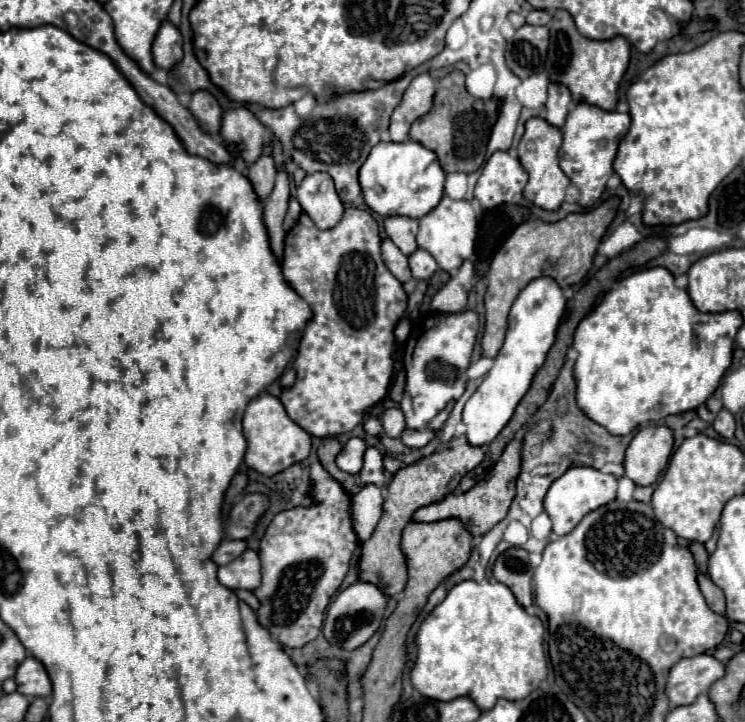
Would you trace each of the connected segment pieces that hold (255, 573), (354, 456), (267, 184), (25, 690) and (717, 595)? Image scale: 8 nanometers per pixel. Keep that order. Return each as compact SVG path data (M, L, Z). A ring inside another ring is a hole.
M247 550L229 566L219 568L219 582L231 590L255 590L261 584L261 562L257 552Z
M357 436L349 438L347 444L343 446L343 450L339 452L337 456L337 466L343 470L343 472L349 472L349 474L357 474L363 466L363 452L365 452L365 442Z
M265 144L263 156L253 166L249 166L249 174L247 176L251 180L251 186L253 186L255 194L257 194L257 198L263 202L271 194L271 190L275 186L275 176L277 176L269 144Z
M27 656L15 674L17 692L27 698L47 698L51 694L51 680L43 668L43 664L31 656Z
M697 574L697 582L699 582L701 594L703 594L707 606L717 614L725 614L725 596L723 596L721 588L717 588L707 574Z

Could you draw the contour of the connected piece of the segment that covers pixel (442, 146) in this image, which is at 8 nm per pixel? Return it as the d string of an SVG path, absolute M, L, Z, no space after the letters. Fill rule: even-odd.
M463 72L447 74L435 92L433 108L427 116L421 116L411 124L409 138L433 150L439 158L439 164L445 172L465 172L471 174L485 162L485 148L489 140L489 122L491 126L497 120L495 100L475 100L465 90Z

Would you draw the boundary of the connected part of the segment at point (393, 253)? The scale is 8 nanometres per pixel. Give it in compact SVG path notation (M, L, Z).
M385 238L383 244L381 244L381 254L383 254L383 262L385 266L389 268L389 272L401 282L405 284L407 280L411 280L411 270L407 266L407 256L403 256L399 252L399 248L389 240Z

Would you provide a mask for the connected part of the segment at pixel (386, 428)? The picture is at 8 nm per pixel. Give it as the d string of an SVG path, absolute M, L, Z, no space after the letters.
M389 408L383 412L383 432L389 438L399 438L405 428L405 416L399 408Z

